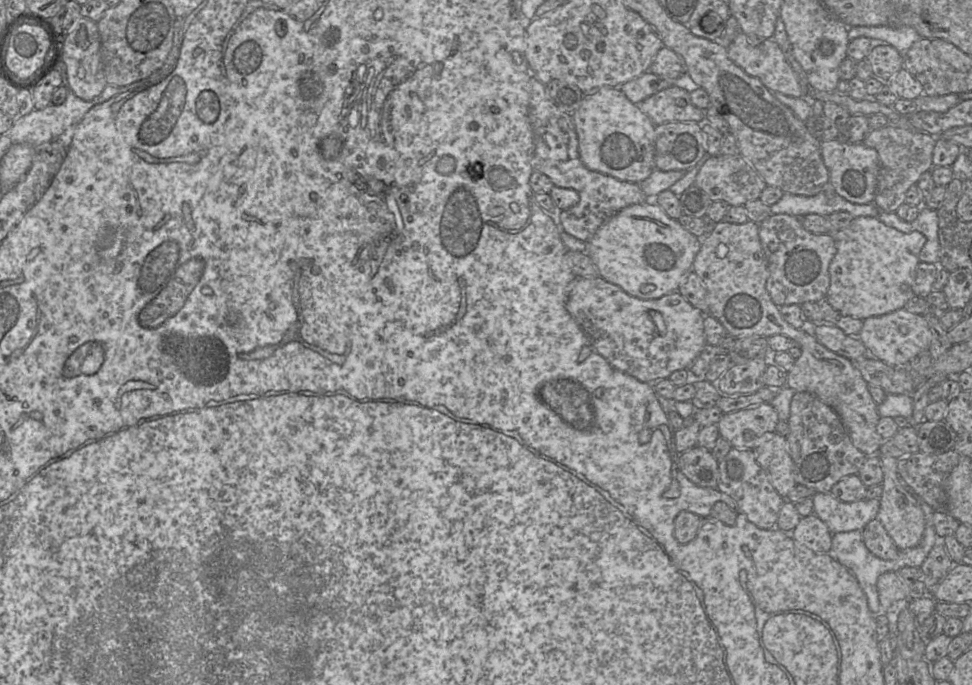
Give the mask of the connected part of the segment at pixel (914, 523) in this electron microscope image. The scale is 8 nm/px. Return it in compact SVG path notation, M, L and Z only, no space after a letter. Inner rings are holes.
M879 453L883 471L883 491L879 498L879 511L876 519L883 525L899 550L917 546L925 529L925 516L919 503L899 483L898 459Z

